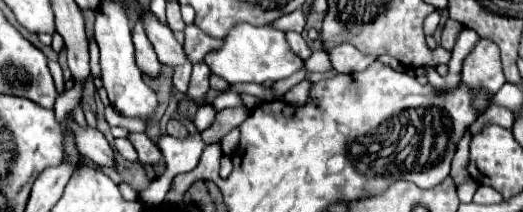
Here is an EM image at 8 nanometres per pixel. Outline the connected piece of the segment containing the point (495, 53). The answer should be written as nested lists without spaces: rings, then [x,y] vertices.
[[[480,39],[478,45],[472,49],[472,53],[464,59],[462,67],[462,81],[468,87],[476,87],[480,91],[476,99],[476,107],[486,107],[486,97],[490,93],[496,93],[504,79],[502,73],[502,61],[500,61],[500,49],[490,39]]]

